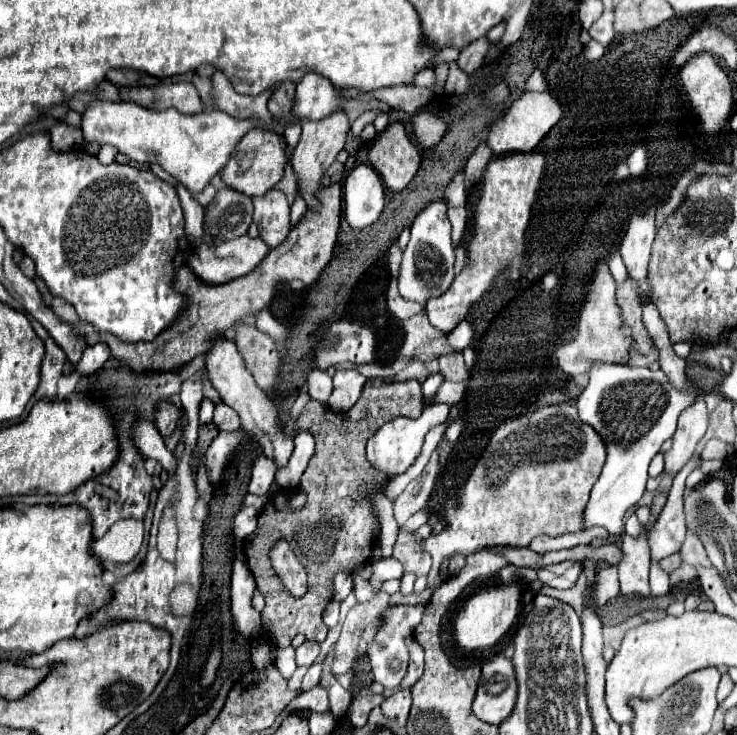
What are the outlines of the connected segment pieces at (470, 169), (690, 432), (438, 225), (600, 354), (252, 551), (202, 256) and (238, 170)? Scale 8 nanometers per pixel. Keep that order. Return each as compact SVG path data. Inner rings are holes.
M480 143L480 145L476 147L476 151L470 155L468 165L466 165L466 169L464 169L464 173L470 177L472 183L480 181L480 177L482 177L482 173L484 173L484 169L486 169L486 165L488 165L490 159L492 159L490 147L488 147L486 143Z
M698 399L694 407L686 407L686 411L682 411L682 415L678 417L678 429L672 437L674 445L668 453L664 453L666 473L678 473L688 463L688 459L696 449L696 443L704 437L706 427L708 427L706 405L704 399Z
M442 199L432 201L426 209L418 213L410 227L410 241L404 249L400 267L400 295L410 301L426 303L430 297L440 297L446 293L454 281L454 247L450 241L450 221L446 215L446 203Z
M602 259L602 263L598 263L598 271L594 271L594 279L590 281L590 287L586 287L586 289L588 291L586 291L582 307L580 307L580 323L578 323L576 339L568 345L559 343L554 351L558 365L568 375L586 373L594 361L628 363L628 359L630 359L632 339L630 339L630 331L626 327L622 327L620 311L618 311L616 297L614 297L616 281L608 269L606 259Z
M370 379L370 397L358 401L348 413L334 413L324 403L312 401L302 409L296 421L298 429L312 431L316 439L316 451L302 475L300 489L306 491L308 501L302 511L290 511L290 491L282 489L274 493L258 517L258 527L244 539L244 555L248 567L256 579L258 591L264 595L266 605L262 609L262 621L266 637L278 647L290 647L290 641L302 633L308 641L322 643L328 627L322 621L322 611L332 599L332 579L336 571L350 571L354 565L370 559L372 535L378 527L376 515L372 515L364 493L368 489L380 489L386 481L366 459L368 437L384 425L388 419L408 415L418 417L422 413L422 391L418 381L386 383L382 379ZM278 539L286 539L292 551L298 555L308 575L306 595L292 599L282 589L274 587L274 579L268 579L270 549Z
M244 235L232 241L222 241L218 247L210 249L198 245L188 265L198 277L202 277L202 281L216 285L248 275L268 253L270 247L260 237L252 239Z
M252 129L242 137L234 155L230 157L228 165L222 169L220 175L228 187L232 187L248 197L264 195L268 189L272 189L282 179L284 167L288 163L286 151L288 151L288 145L282 135L278 135L274 131L266 131L266 129Z

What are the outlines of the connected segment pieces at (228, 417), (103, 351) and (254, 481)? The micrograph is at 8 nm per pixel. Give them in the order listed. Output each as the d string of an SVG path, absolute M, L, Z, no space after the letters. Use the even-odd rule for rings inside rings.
M216 403L216 411L214 411L214 425L220 431L234 431L240 427L240 417L238 413L228 407L226 403Z
M106 343L88 345L88 347L82 351L80 361L74 365L74 373L82 375L82 377L88 377L88 375L96 373L96 371L106 363L108 357L110 357L110 349L108 349Z
M256 453L254 461L252 461L248 493L266 495L270 491L272 481L274 481L274 473L276 473L276 465L268 457L264 457L262 453Z

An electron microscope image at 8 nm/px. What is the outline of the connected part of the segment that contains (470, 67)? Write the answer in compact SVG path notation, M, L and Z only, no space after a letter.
M476 39L474 43L470 43L470 47L462 49L460 51L460 57L458 57L458 67L466 73L474 73L480 65L482 65L482 59L486 55L486 51L490 49L490 41L488 39Z

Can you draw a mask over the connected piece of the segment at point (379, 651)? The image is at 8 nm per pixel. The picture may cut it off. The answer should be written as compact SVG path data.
M394 605L394 607L388 607L384 615L386 621L384 625L376 631L376 637L374 641L368 643L368 659L370 659L370 665L372 665L372 673L374 673L374 681L378 681L380 685L384 685L386 689L394 689L400 685L400 681L404 679L406 675L406 669L408 669L408 649L406 649L406 637L410 637L414 633L414 627L418 625L418 617L416 615L422 615L424 609L418 607L418 605Z

